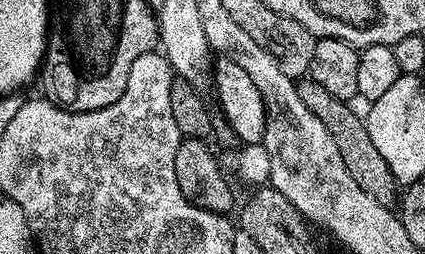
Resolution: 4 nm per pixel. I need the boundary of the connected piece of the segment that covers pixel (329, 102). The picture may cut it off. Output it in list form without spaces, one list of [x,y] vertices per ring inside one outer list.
[[[302,78],[297,81],[297,85],[300,102],[304,102],[304,106],[308,106],[308,110],[312,110],[312,114],[316,114],[324,126],[328,126],[328,134],[332,134],[332,142],[336,142],[336,150],[340,150],[340,158],[344,158],[344,166],[348,166],[348,174],[352,174],[356,186],[360,186],[368,198],[376,198],[376,202],[387,206],[393,205],[393,200],[395,203],[399,199],[400,185],[387,162],[384,162],[383,155],[373,146],[365,119],[361,115],[358,117],[347,101],[332,98],[332,94],[328,94],[320,82]]]

